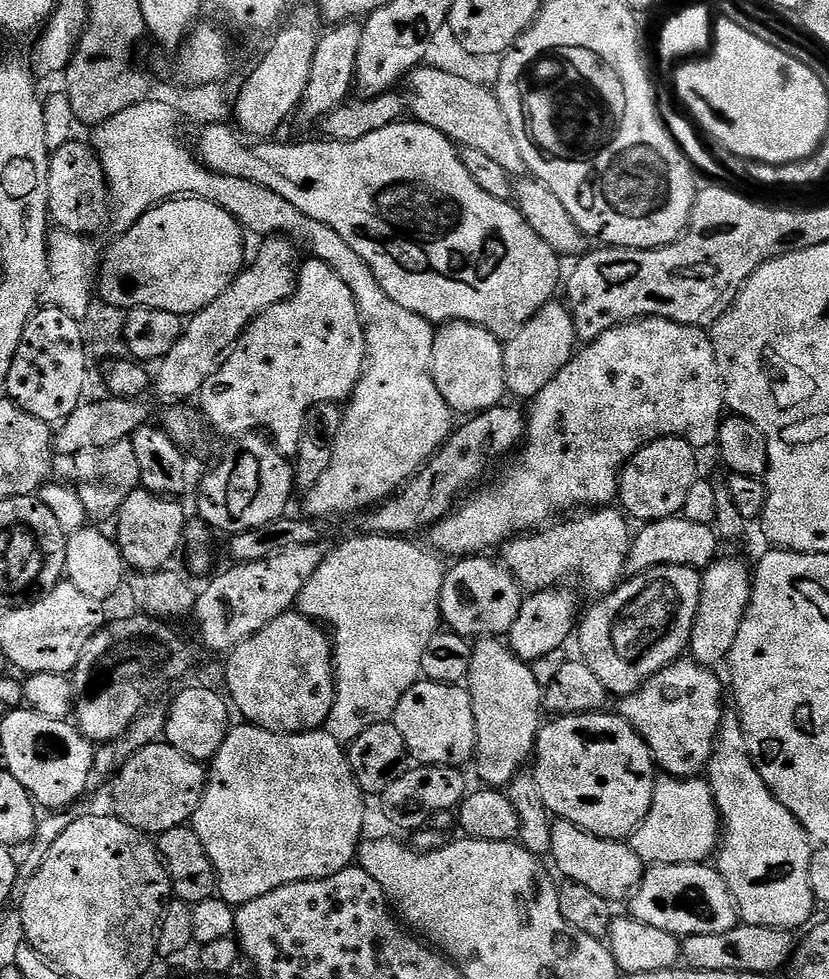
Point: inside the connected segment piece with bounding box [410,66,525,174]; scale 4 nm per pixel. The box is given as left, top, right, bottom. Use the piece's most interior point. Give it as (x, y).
(470, 115)

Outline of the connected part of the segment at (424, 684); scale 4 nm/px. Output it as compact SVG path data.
M421 679L398 702L394 717L398 734L406 742L409 757L417 765L464 766L476 755L474 706L467 687Z

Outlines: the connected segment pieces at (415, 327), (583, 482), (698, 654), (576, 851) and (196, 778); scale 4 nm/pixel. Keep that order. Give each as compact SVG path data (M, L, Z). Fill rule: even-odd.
M147 98L114 114L108 121L95 125L93 132L96 133L90 137L90 143L96 149L108 178L111 219L114 224L116 220L117 229L132 228L134 222L138 222L142 214L153 211L155 205L173 198L195 197L197 201L222 206L222 210L235 216L237 225L251 235L253 232L259 238L267 238L283 234L301 245L309 244L312 247L311 255L328 264L330 270L334 270L334 274L338 274L338 278L350 286L350 294L354 294L360 311L360 321L364 323L364 341L368 347L364 375L360 377L343 409L344 421L338 430L338 438L332 443L334 454L330 458L330 466L326 466L326 474L322 474L316 485L307 489L303 496L304 508L308 511L305 513L312 518L344 516L347 512L363 513L396 495L454 431L453 410L446 398L438 394L438 386L434 386L432 377L432 351L436 337L434 326L426 318L398 306L398 302L394 302L394 298L390 298L390 294L378 286L378 278L374 278L370 266L366 266L366 262L362 262L362 258L358 258L358 254L354 254L354 250L350 250L350 246L346 246L346 242L342 242L342 238L338 238L330 226L303 216L298 209L290 206L290 202L286 202L286 198L274 194L274 190L266 190L266 186L258 182L246 182L246 178L230 178L210 171L205 164L200 163L197 153L193 149L191 152L180 141L180 123L181 117L175 110Z
M657 316L630 320L626 324L619 324L606 330L606 334L602 334L597 340L587 341L572 357L569 364L556 375L554 382L547 384L537 396L532 397L530 407L532 409L527 409L526 412L526 443L511 457L512 465L497 480L489 479L483 486L477 487L463 503L453 508L452 513L445 520L439 520L437 524L432 525L430 544L437 553L443 554L445 557L452 556L451 558L484 554L489 551L487 548L492 548L495 544L503 545L514 536L545 527L553 518L560 518L565 514L575 513L577 510L591 510L597 506L611 505L617 499L620 491L620 473L624 471L624 465L627 464L628 459L638 450L642 450L647 444L652 444L656 440L671 436L684 440L697 450L708 448L711 444L713 447L720 439L720 426L726 416L724 383L718 370L718 358L714 358L711 335L705 329L670 322L666 318Z
M724 556L712 561L703 569L700 581L700 605L692 631L690 645L691 659L715 669L716 664L723 665L727 661L730 650L734 646L734 638L738 638L738 626L742 626L742 618L752 602L754 575L750 564L739 560L736 556Z
M559 818L552 822L550 860L556 863L564 880L573 880L578 882L578 886L587 886L589 890L594 890L594 894L599 894L610 902L627 901L640 885L640 879L646 871L644 861L638 858L638 854L634 854L631 843L591 836L569 820Z
M161 742L138 750L138 754L134 754L134 758L126 761L123 768L116 773L114 783L116 785L112 788L112 804L116 807L113 808L115 815L125 820L131 828L136 828L142 833L159 834L166 830L185 827L191 821L202 802L206 768L201 761L186 758L186 754L174 750L174 746Z

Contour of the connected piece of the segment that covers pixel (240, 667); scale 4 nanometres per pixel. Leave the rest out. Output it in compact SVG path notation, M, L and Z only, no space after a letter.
M299 610L284 612L274 618L274 622L262 626L258 634L246 638L237 648L227 653L226 660L226 689L228 688L229 692L227 695L235 711L237 708L247 723L285 734L315 732L321 726L327 725L328 715L336 697L332 642L329 633L312 617L304 616Z

